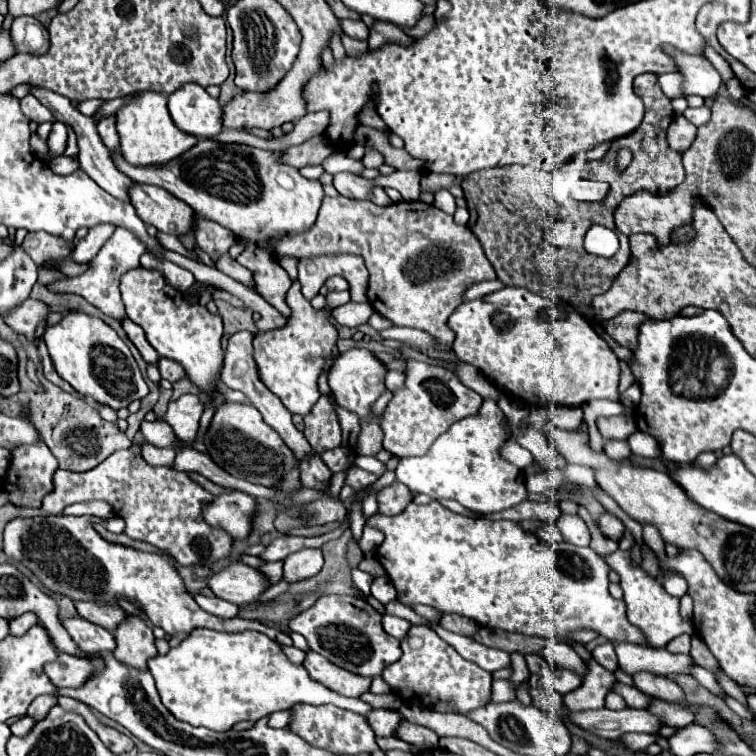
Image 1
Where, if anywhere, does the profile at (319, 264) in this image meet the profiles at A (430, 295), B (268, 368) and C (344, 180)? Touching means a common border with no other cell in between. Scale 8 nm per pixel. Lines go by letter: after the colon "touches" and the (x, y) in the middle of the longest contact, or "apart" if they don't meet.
A: touches (349, 253)
B: touches (301, 292)
C: apart

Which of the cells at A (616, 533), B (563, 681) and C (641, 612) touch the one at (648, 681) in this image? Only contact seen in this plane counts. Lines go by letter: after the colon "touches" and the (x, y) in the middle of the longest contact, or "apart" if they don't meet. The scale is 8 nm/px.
A: apart
B: apart
C: apart

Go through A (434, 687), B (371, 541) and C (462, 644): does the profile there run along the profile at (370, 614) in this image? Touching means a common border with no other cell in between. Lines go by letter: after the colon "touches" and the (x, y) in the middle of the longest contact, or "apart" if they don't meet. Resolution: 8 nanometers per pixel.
A: touches (396, 661)
B: apart
C: apart

